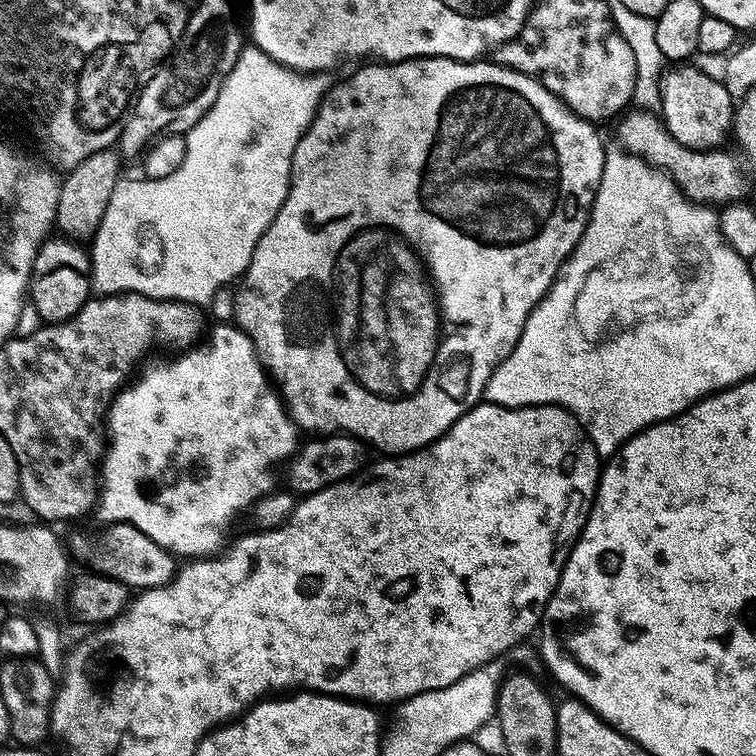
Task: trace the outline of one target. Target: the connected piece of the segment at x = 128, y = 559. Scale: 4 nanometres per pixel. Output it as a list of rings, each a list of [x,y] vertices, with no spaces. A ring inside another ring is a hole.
[[[110,524],[101,529],[100,536],[80,532],[73,538],[72,548],[70,544],[71,555],[75,559],[77,556],[82,563],[89,564],[87,567],[93,573],[116,579],[129,590],[157,588],[159,584],[167,584],[169,574],[175,573],[177,561],[165,548],[159,548],[150,537],[142,534],[142,530],[133,528],[131,524]]]

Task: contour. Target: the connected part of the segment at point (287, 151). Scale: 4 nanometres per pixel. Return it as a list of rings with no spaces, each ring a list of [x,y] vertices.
[[[241,47],[238,62],[234,66],[234,70],[230,70],[228,77],[222,82],[222,90],[218,90],[218,98],[214,98],[214,106],[210,106],[208,113],[184,136],[186,158],[182,162],[182,166],[178,166],[178,170],[174,170],[174,174],[170,174],[166,178],[157,180],[121,179],[113,186],[110,202],[106,206],[106,214],[102,214],[102,222],[98,226],[96,235],[90,241],[90,279],[95,291],[100,294],[137,292],[155,300],[181,300],[187,304],[208,306],[219,287],[231,285],[234,282],[232,280],[239,281],[243,277],[244,271],[250,266],[250,258],[254,254],[256,243],[260,241],[262,234],[266,234],[270,222],[274,222],[274,218],[286,198],[288,183],[292,181],[294,150],[298,146],[302,134],[311,126],[312,120],[316,117],[316,111],[324,102],[324,96],[334,83],[333,77],[330,77],[331,75],[328,74],[296,72],[281,64],[280,61],[270,58],[260,48]]]

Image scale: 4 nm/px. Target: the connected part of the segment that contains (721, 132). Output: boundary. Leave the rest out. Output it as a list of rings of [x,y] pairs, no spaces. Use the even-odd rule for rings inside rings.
[[[676,66],[676,68],[663,77],[660,89],[659,115],[662,117],[664,127],[682,146],[698,148],[701,150],[716,150],[721,147],[724,139],[729,139],[734,128],[734,97],[728,93],[723,79],[711,76],[700,68],[688,68],[692,66]]]

